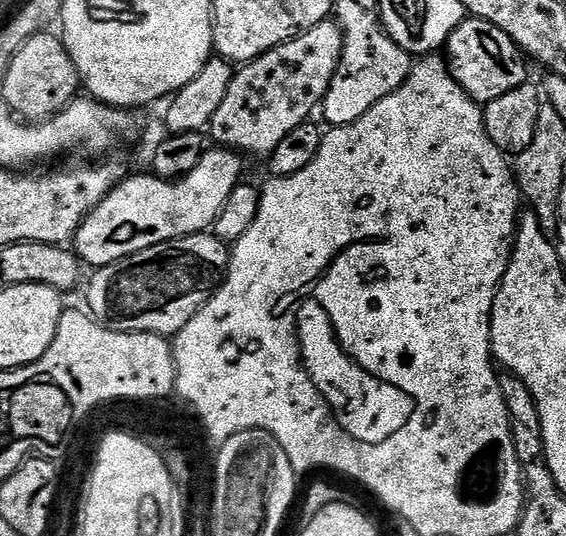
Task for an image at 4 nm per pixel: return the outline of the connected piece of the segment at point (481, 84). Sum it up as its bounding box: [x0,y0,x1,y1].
[443,18,527,104]

